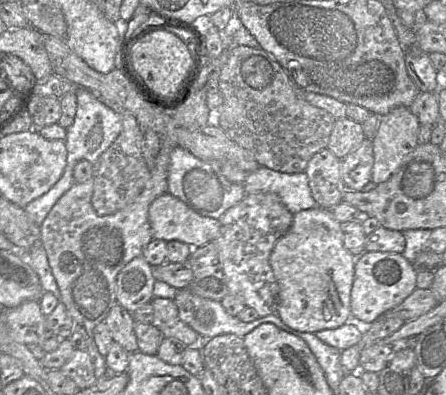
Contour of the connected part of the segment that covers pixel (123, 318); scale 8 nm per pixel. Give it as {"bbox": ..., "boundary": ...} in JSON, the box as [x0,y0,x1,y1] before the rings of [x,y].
{"bbox":[104,303,138,354],"boundary":[[[117,303],[110,309],[104,322],[114,342],[118,343],[129,354],[138,351],[131,313]]]}

